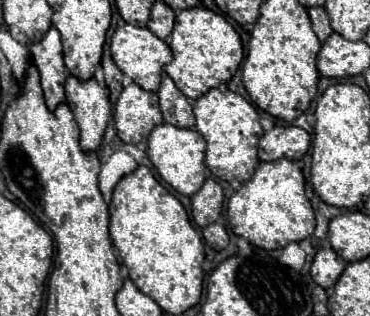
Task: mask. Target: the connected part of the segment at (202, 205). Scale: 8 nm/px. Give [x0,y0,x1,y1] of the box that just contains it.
[191,178,223,228]

